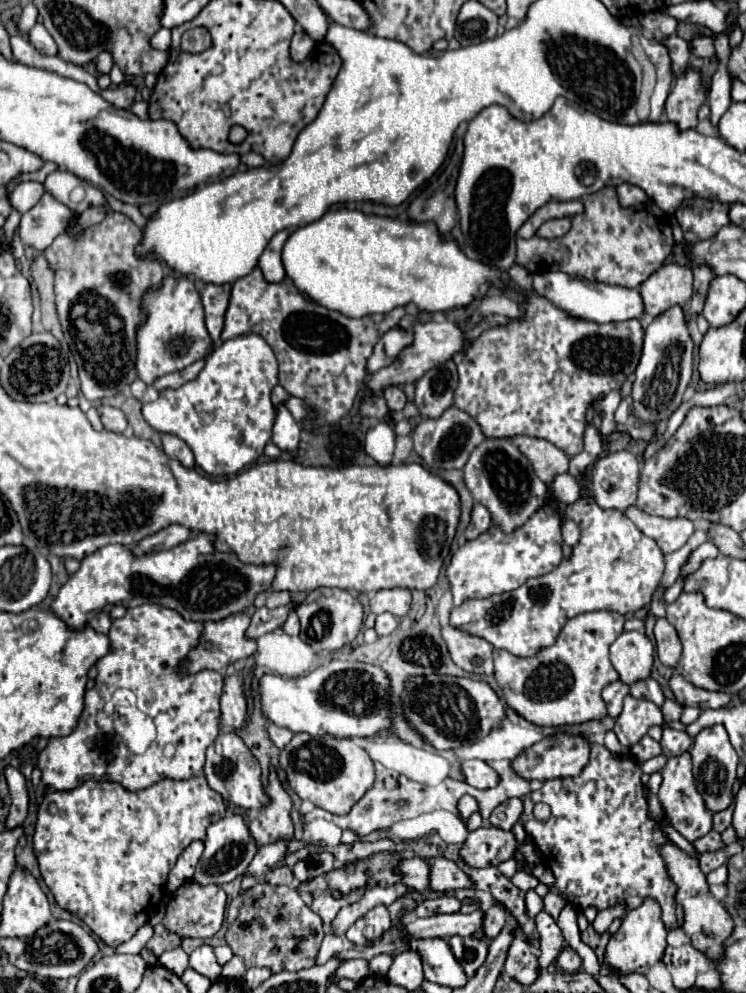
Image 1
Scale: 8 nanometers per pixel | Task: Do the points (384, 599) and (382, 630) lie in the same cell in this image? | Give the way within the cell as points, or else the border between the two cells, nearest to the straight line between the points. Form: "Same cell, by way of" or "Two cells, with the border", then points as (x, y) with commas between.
Two cells, with the border (376, 615), (383, 614), (383, 612), (390, 612), (399, 619)

